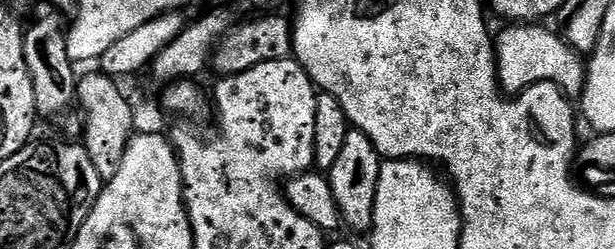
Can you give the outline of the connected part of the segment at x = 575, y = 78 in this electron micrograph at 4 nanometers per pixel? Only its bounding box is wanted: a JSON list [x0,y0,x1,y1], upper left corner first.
[494,25,585,97]

